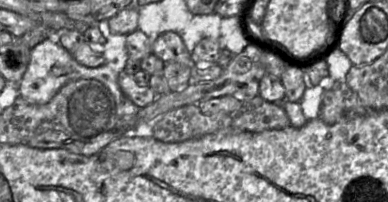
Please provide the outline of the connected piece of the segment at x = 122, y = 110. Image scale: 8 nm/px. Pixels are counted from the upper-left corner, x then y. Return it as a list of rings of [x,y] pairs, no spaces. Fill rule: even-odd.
[[[50,36],[31,49],[28,67],[19,82],[19,94],[32,104],[48,103],[66,83],[77,79],[95,79],[102,82],[113,94],[117,114],[120,117],[136,115],[140,107],[134,104],[122,91],[116,73],[107,64],[99,67],[87,67],[79,64],[71,53],[63,48],[55,36]]]

